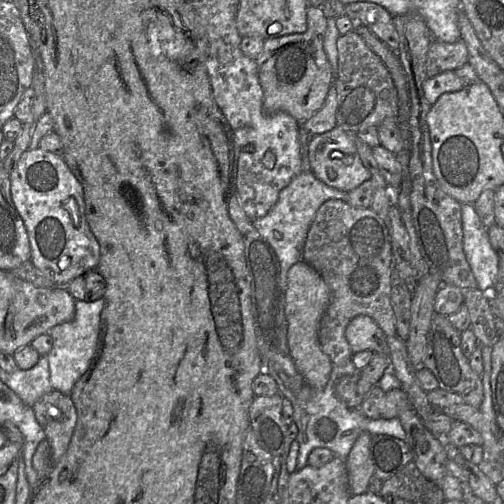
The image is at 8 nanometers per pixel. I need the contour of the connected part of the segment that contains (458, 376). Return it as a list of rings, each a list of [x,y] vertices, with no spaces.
[[[435,313],[426,336],[426,351],[422,366],[435,376],[440,389],[460,394],[464,404],[480,408],[483,401],[481,375],[472,370],[469,359],[461,350],[461,332],[449,322],[448,317]]]

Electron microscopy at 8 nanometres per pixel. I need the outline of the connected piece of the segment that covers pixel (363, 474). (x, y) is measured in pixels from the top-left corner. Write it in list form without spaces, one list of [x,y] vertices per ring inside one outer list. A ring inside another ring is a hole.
[[[360,433],[345,459],[352,495],[367,492],[369,481],[374,476],[374,465],[370,457],[371,439],[370,433]]]

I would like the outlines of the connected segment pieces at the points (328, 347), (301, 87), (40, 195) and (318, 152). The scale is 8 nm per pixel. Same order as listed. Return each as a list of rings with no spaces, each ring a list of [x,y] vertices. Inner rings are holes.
[[[342,200],[323,203],[307,232],[302,260],[315,269],[330,290],[330,302],[320,319],[318,339],[333,365],[344,365],[352,358],[345,330],[356,316],[371,317],[387,338],[397,336],[390,299],[393,270],[390,236],[385,221],[372,209],[355,208]]]
[[[310,5],[307,8],[306,32],[265,40],[262,52],[256,58],[264,93],[265,114],[272,115],[281,111],[298,122],[305,122],[323,106],[329,89],[334,84],[334,73],[323,47],[327,20],[320,7]]]
[[[41,149],[23,152],[10,173],[10,191],[27,231],[30,260],[37,269],[59,287],[97,269],[100,246],[86,221],[83,187],[61,155]]]
[[[338,126],[313,137],[308,160],[310,171],[317,179],[346,193],[371,179],[371,173],[357,154],[356,134],[348,133]],[[334,150],[342,152],[344,156],[353,155],[353,163],[346,166],[344,158],[331,159],[330,153]]]

